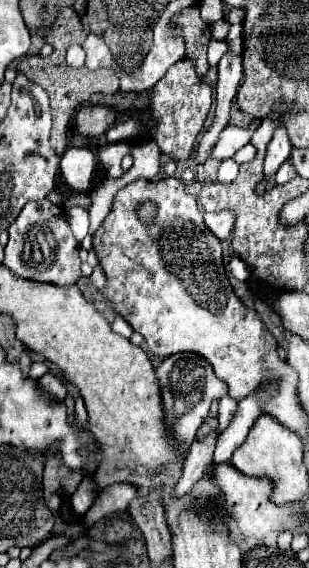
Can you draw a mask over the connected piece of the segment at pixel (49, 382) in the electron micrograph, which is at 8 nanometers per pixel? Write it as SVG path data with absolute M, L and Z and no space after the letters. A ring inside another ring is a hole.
M46 372L40 378L40 386L46 388L46 392L50 392L52 396L56 396L58 400L64 400L66 398L66 386L64 386L64 382L54 372Z

